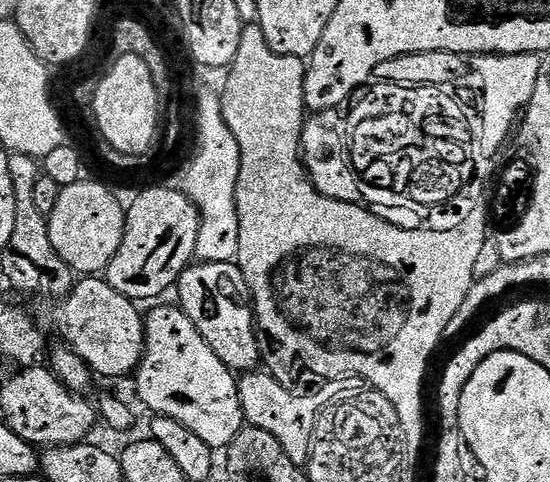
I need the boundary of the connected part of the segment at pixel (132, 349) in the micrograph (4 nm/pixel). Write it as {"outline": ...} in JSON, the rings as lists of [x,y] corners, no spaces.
{"outline":[[[84,276],[52,310],[52,326],[63,341],[99,377],[127,378],[144,358],[145,315],[133,299],[114,292],[100,276]]]}

